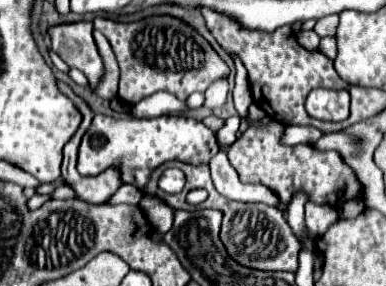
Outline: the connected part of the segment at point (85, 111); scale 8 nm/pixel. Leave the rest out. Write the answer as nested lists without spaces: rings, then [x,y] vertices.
[[[57,81],[57,87],[75,103],[75,107],[83,115],[81,125],[63,148],[63,175],[61,177],[63,177],[65,185],[77,193],[79,199],[83,199],[87,203],[107,203],[107,199],[121,187],[121,179],[117,179],[117,171],[105,171],[97,177],[81,177],[76,169],[81,139],[91,125],[95,113],[91,111],[91,107],[81,97],[77,97],[71,91],[69,85],[65,85],[63,81]]]

